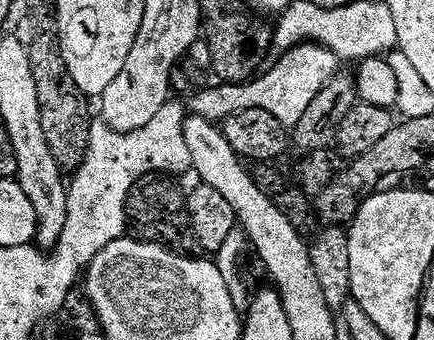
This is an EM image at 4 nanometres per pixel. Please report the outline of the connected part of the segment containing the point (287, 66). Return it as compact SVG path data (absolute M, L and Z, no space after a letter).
M302 42L281 56L264 73L258 74L247 83L216 85L217 87L209 85L198 90L192 96L194 99L191 111L192 114L201 115L210 121L222 121L237 111L263 109L273 114L282 127L292 129L296 127L299 117L307 113L311 101L319 97L323 85L327 85L327 81L331 81L338 74L337 66L339 60L335 53L318 43Z

